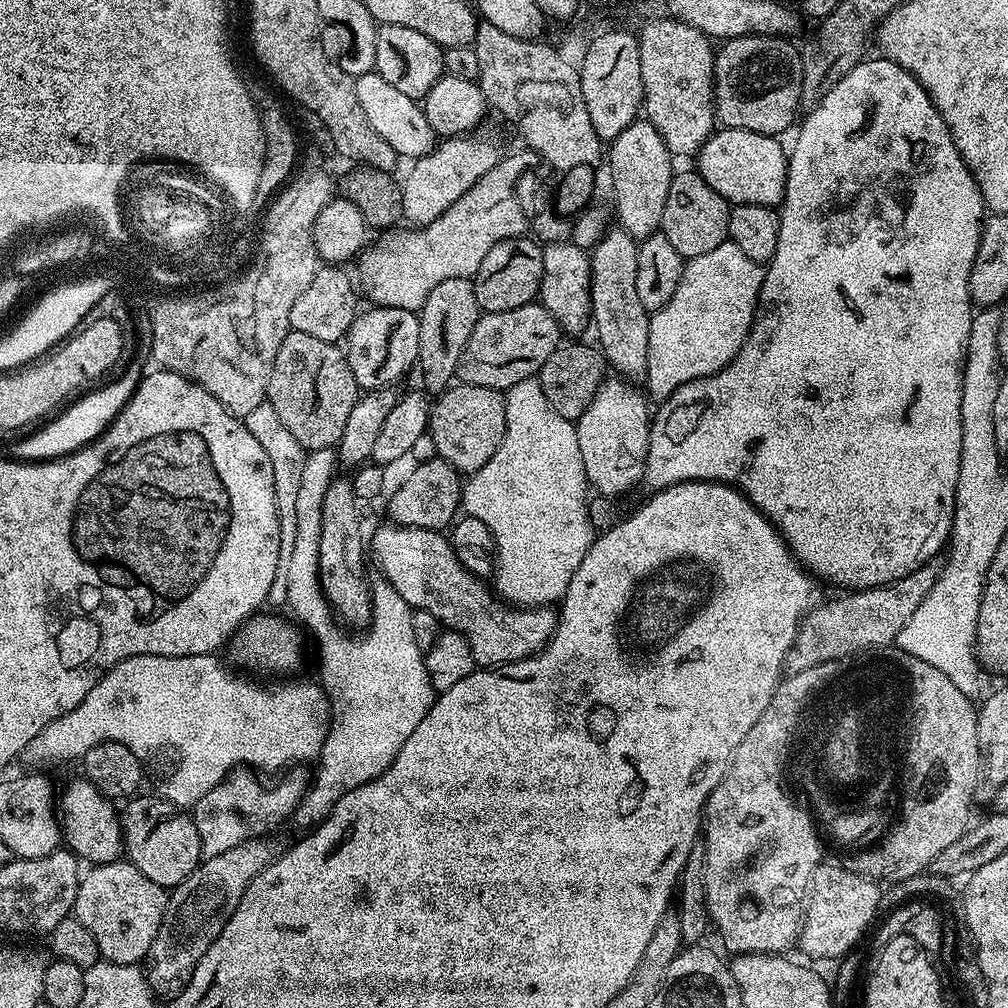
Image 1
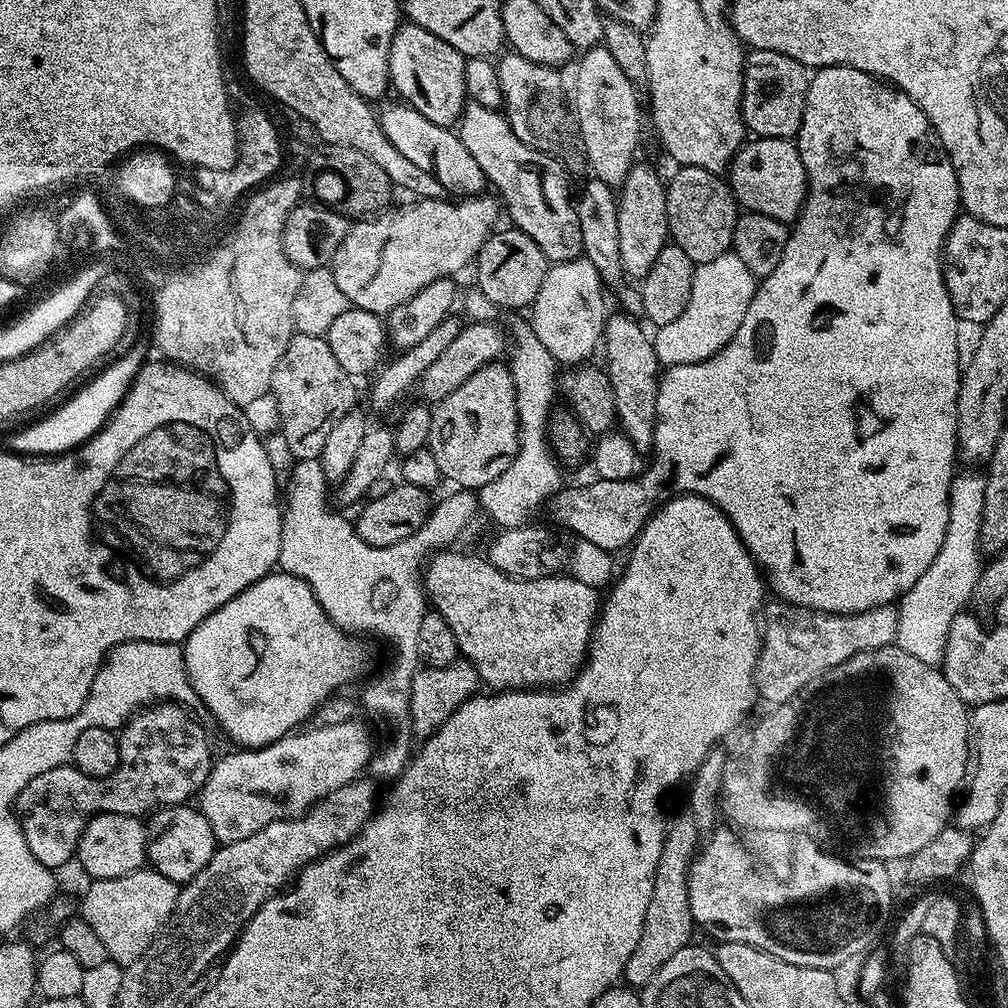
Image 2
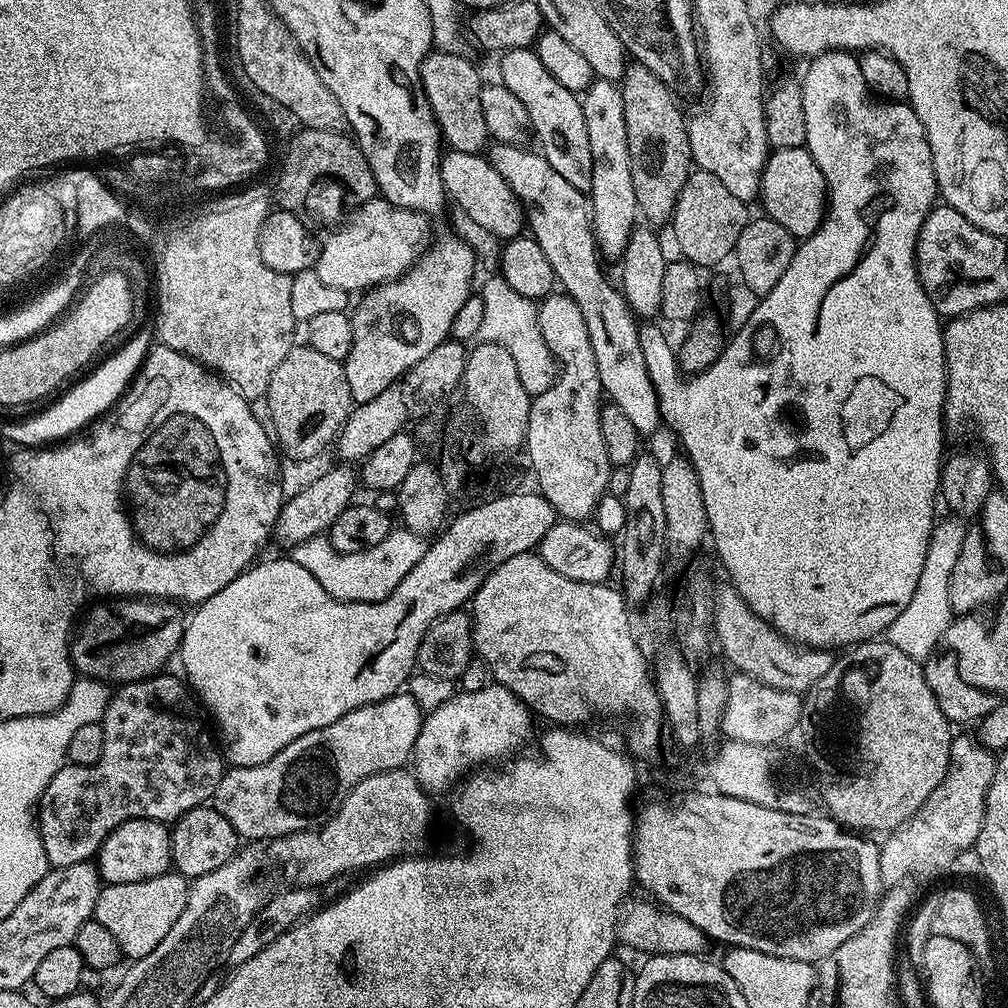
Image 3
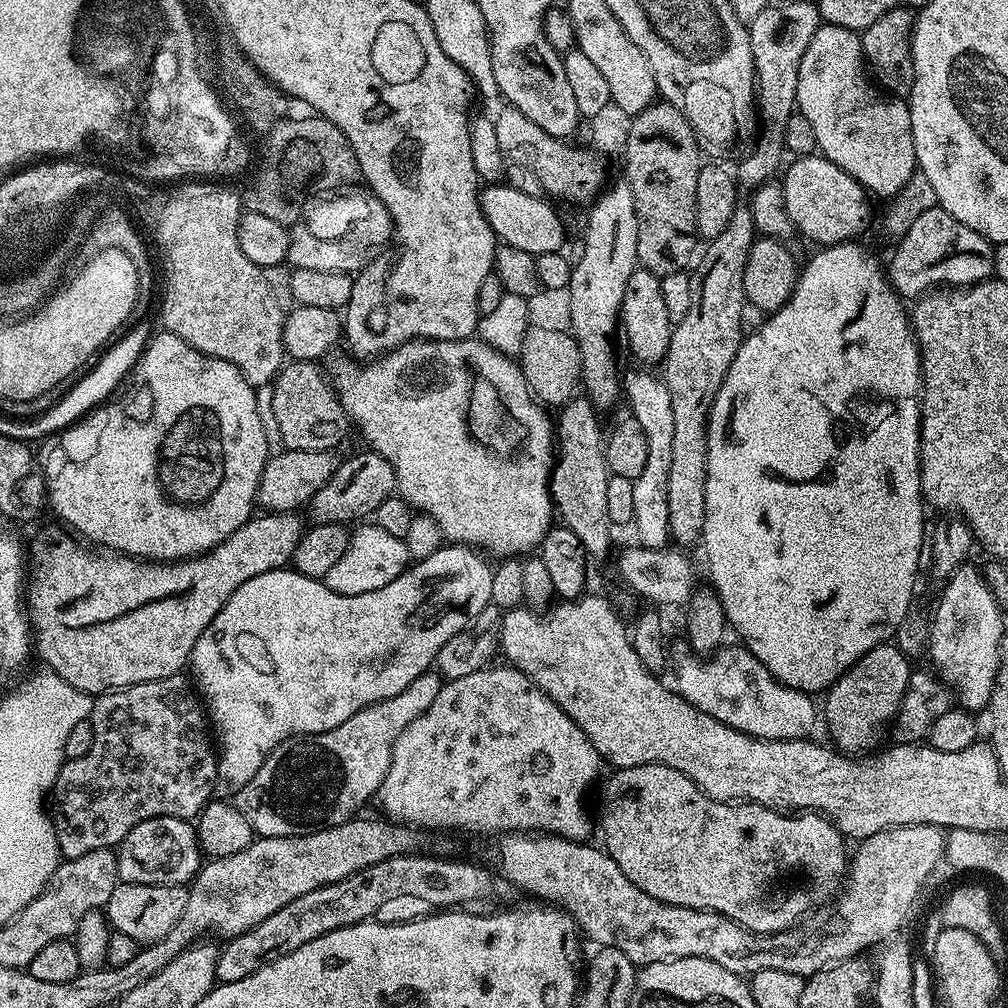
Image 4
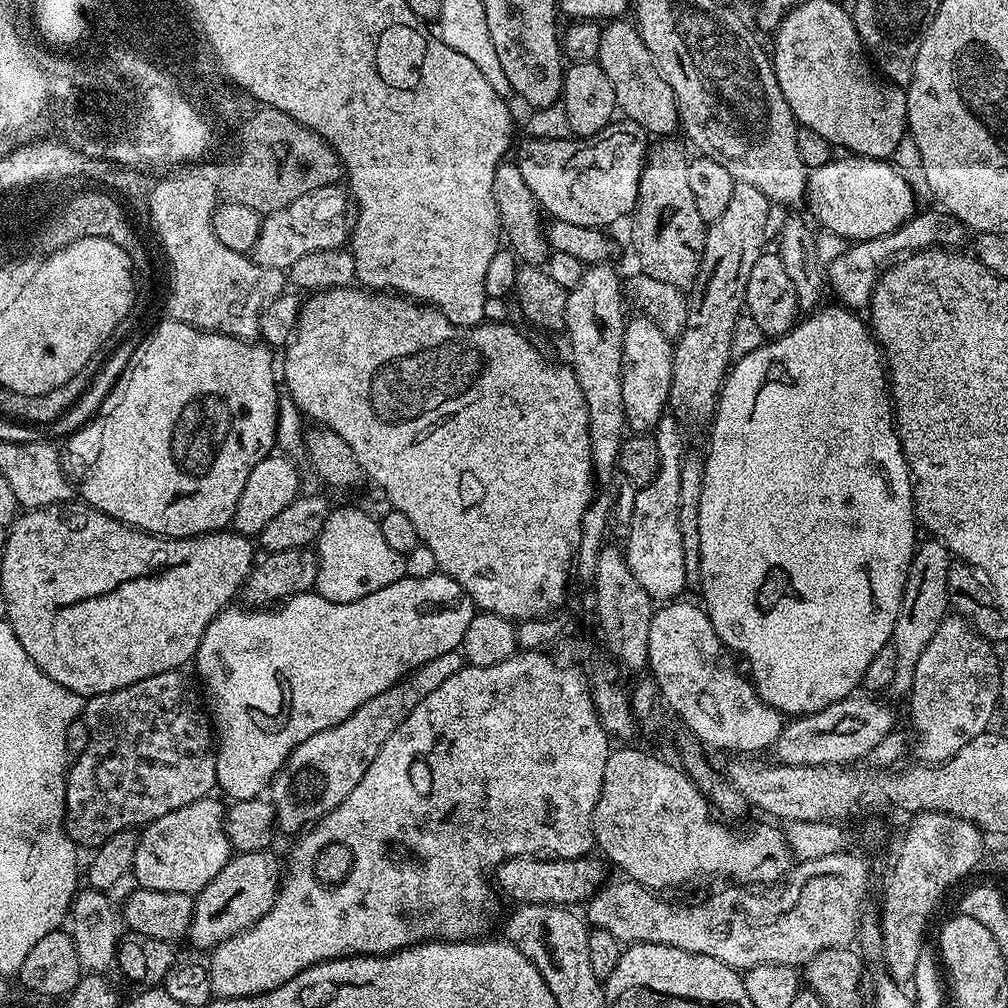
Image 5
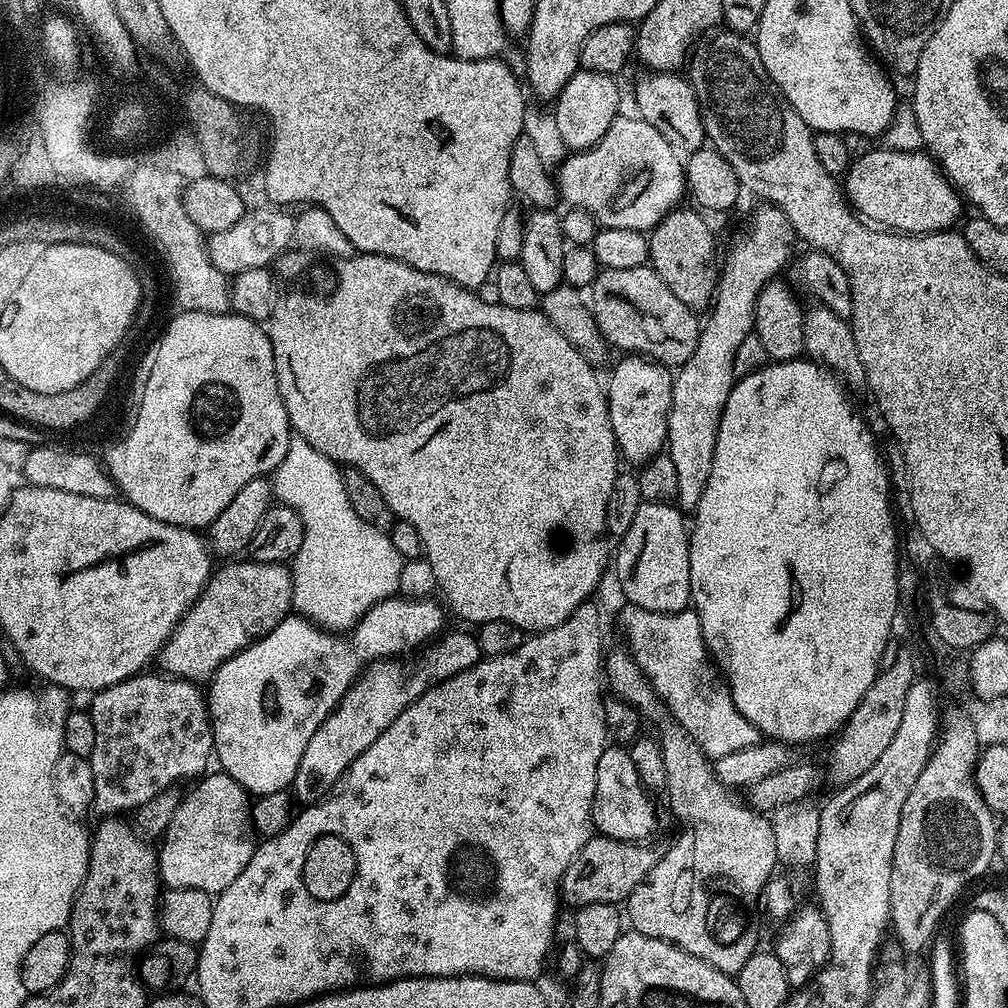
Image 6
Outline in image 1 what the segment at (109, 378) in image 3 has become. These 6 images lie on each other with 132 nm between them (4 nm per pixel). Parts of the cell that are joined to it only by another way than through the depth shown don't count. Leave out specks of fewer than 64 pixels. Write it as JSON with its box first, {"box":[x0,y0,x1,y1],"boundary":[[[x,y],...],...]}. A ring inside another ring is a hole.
{"box":[11,337,151,462],"boundary":[[[141,337],[133,360],[126,371],[114,380],[116,382],[77,397],[72,402],[74,404],[70,408],[65,407],[56,417],[52,418],[54,419],[52,422],[47,421],[40,426],[42,427],[40,430],[16,443],[11,455],[25,462],[40,462],[45,459],[71,455],[77,449],[83,448],[85,444],[94,441],[116,419],[117,414],[131,398],[133,390],[143,379],[146,370],[144,364],[148,362],[148,357],[151,355],[151,347],[151,337]]]}

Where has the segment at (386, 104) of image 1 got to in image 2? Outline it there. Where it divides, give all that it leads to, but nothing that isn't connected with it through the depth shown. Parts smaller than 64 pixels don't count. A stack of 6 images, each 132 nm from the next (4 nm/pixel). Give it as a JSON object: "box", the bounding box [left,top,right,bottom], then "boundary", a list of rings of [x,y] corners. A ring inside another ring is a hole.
{"box":[378,103,486,198],"boundary":[[[395,103],[386,105],[382,110],[379,109],[378,115],[380,128],[398,149],[398,154],[410,158],[410,162],[414,162],[414,166],[420,167],[421,170],[434,174],[434,178],[442,182],[445,193],[453,197],[467,198],[483,193],[486,181],[482,166],[478,166],[478,161],[466,150],[459,135],[452,128],[443,128],[430,122],[430,118],[418,114],[418,110],[414,110],[409,104]]]}

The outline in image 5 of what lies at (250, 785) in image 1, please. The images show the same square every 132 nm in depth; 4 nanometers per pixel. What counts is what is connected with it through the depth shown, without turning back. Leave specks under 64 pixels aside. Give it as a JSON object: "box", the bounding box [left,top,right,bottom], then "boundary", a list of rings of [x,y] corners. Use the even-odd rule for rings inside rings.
{"box":[266,651,466,834],"boundary":[[[459,651],[441,654],[434,658],[434,662],[426,662],[410,675],[403,676],[398,683],[390,686],[390,690],[378,694],[378,698],[370,698],[370,702],[358,706],[358,710],[354,710],[354,714],[350,714],[350,718],[338,726],[330,726],[330,730],[322,730],[299,744],[266,789],[267,799],[274,806],[279,831],[299,834],[339,807],[350,790],[362,782],[362,774],[366,774],[370,762],[374,762],[386,738],[394,734],[410,710],[414,710],[414,706],[418,706],[426,694],[438,690],[438,686],[442,686],[450,674],[458,674],[458,670],[465,666],[466,661]]]}

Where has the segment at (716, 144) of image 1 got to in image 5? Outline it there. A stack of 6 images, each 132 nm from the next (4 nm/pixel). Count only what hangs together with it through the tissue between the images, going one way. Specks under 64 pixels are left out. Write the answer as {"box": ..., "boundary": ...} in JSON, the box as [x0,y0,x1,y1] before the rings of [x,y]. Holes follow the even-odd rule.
{"box":[806,156,918,242],"boundary":[[[869,156],[841,157],[808,173],[806,205],[812,211],[813,221],[820,220],[826,231],[848,240],[844,242],[859,242],[890,234],[916,215],[918,197],[895,164]]]}

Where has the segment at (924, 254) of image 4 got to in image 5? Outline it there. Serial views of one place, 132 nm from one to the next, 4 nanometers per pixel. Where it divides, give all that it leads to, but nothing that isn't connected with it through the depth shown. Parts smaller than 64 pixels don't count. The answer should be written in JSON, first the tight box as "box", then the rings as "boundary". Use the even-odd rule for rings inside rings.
{"box":[826,210,966,310],"boundary":[[[943,210],[936,212],[917,211],[898,230],[894,230],[885,236],[879,236],[873,240],[861,240],[853,243],[841,256],[836,256],[826,264],[826,284],[837,296],[839,303],[845,308],[853,310],[867,309],[872,299],[872,292],[876,289],[876,281],[882,273],[897,258],[905,254],[920,252],[923,248],[947,248],[949,250],[960,246],[966,235],[966,229],[960,221],[948,215]]]}

